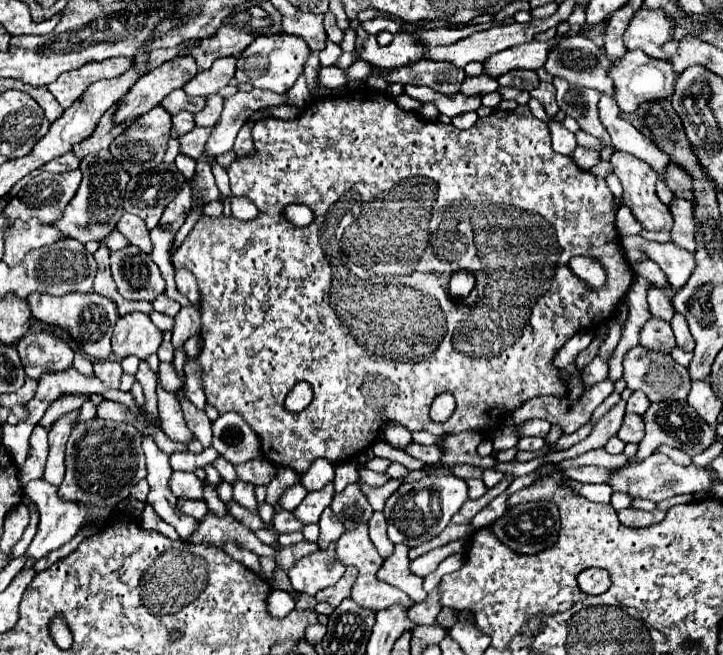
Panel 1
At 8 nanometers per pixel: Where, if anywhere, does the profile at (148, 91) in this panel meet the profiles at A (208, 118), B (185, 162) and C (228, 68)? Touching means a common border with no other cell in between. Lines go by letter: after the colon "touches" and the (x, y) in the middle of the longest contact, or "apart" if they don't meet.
A: apart
B: apart
C: touches (190, 79)

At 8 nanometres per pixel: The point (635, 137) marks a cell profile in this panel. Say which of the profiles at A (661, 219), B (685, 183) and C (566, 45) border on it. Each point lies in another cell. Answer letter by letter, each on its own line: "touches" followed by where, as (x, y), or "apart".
A: touches (639, 159)
B: touches (665, 168)
C: touches (607, 94)

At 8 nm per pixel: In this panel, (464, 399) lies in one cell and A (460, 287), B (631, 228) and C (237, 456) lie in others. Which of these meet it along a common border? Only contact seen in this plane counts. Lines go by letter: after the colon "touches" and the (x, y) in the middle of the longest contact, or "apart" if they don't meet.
A: touches (469, 292)
B: touches (614, 223)
C: touches (249, 425)

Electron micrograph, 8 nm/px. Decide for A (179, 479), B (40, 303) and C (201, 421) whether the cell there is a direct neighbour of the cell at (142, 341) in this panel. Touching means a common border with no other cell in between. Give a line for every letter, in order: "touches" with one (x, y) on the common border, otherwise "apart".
A: apart
B: touches (111, 337)
C: apart

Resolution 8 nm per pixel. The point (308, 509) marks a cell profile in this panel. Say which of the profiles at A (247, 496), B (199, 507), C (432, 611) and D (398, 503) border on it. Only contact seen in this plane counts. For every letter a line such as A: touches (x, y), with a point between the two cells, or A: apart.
A: apart
B: apart
C: apart
D: apart

